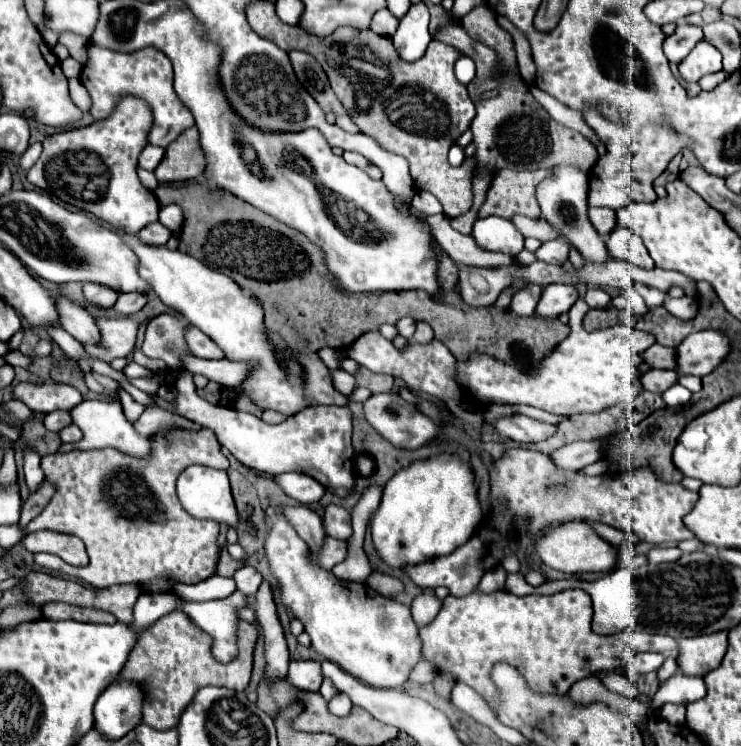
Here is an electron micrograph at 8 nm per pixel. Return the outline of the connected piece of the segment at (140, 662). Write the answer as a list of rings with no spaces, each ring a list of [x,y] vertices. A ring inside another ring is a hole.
[[[172,611],[162,619],[158,619],[152,627],[148,627],[140,635],[120,679],[136,679],[142,685],[146,685],[142,723],[154,729],[172,729],[178,725],[180,715],[194,699],[200,687],[216,685],[236,691],[244,691],[248,687],[252,675],[256,639],[258,639],[258,627],[242,621],[238,627],[238,657],[236,661],[222,665],[210,653],[212,637],[206,631],[200,631],[200,627],[196,627],[182,611]]]

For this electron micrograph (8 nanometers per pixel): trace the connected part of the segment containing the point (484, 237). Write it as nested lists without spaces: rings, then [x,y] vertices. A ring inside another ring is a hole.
[[[484,217],[474,225],[472,237],[482,249],[500,251],[506,255],[516,255],[524,249],[524,237],[516,231],[516,225],[510,219]]]

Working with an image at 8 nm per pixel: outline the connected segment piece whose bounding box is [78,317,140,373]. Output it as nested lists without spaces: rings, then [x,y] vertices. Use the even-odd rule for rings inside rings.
[[[96,317],[96,325],[100,327],[100,343],[92,347],[84,347],[88,359],[78,361],[84,373],[90,371],[90,363],[94,359],[110,363],[112,359],[130,355],[136,345],[140,323],[130,317]]]

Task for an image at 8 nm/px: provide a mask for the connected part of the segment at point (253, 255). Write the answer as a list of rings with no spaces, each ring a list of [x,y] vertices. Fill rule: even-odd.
[[[190,183],[184,187],[174,185],[158,185],[154,195],[158,197],[160,205],[178,203],[184,209],[184,227],[180,235],[180,251],[186,255],[192,255],[194,259],[200,259],[202,263],[208,263],[214,271],[220,271],[228,277],[232,277],[242,289],[256,293],[256,297],[262,301],[262,307],[266,309],[266,325],[272,331],[280,331],[280,335],[294,343],[294,349],[300,353],[318,351],[322,347],[332,349],[344,349],[350,347],[362,333],[376,331],[382,323],[394,325],[402,317],[414,317],[416,321],[426,321],[434,329],[434,337],[440,339],[452,355],[460,361],[468,353],[490,353],[496,359],[504,363],[516,363],[524,371],[536,371],[540,367],[540,361],[544,355],[548,355],[564,337],[568,337],[568,325],[564,325],[558,317],[556,319],[542,319],[540,315],[530,317],[518,317],[510,309],[496,309],[494,305],[488,307],[468,307],[462,301],[462,295],[458,291],[458,265],[448,257],[446,251],[438,247],[436,241],[432,241],[432,249],[436,253],[438,261],[438,283],[440,293],[428,295],[426,291],[362,291],[362,293],[350,293],[344,291],[338,283],[338,279],[328,271],[324,265],[324,255],[318,247],[308,241],[308,237],[300,235],[300,231],[280,223],[278,219],[272,219],[264,211],[252,207],[250,203],[244,203],[242,199],[234,197],[232,193],[224,193],[220,187],[210,187],[206,183]]]

